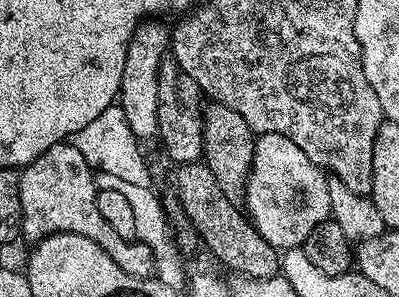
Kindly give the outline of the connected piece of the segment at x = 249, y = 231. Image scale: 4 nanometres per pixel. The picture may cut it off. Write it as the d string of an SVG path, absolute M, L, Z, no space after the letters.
M202 160L185 162L175 169L175 189L183 204L183 213L199 232L207 249L223 265L244 278L256 277L262 281L280 272L280 250L275 249L256 231L246 212L236 202L225 199L225 191L213 179L213 171Z

